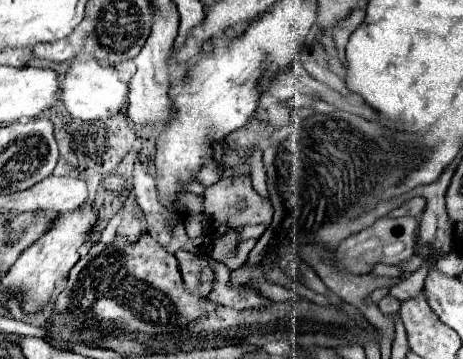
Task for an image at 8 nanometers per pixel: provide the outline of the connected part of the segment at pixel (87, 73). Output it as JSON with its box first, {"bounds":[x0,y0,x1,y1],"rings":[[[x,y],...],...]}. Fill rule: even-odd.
{"bounds":[62,59,130,121],"rings":[[[74,59],[70,71],[62,79],[62,103],[72,117],[82,121],[100,121],[116,117],[126,109],[128,95],[130,87],[118,77],[118,71],[114,67],[98,63],[96,59]]]}

